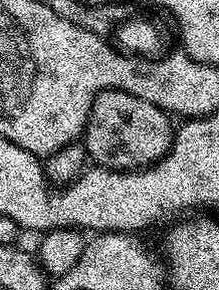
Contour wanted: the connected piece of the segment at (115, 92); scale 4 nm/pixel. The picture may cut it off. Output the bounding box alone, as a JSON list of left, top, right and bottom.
[84,88,175,172]

